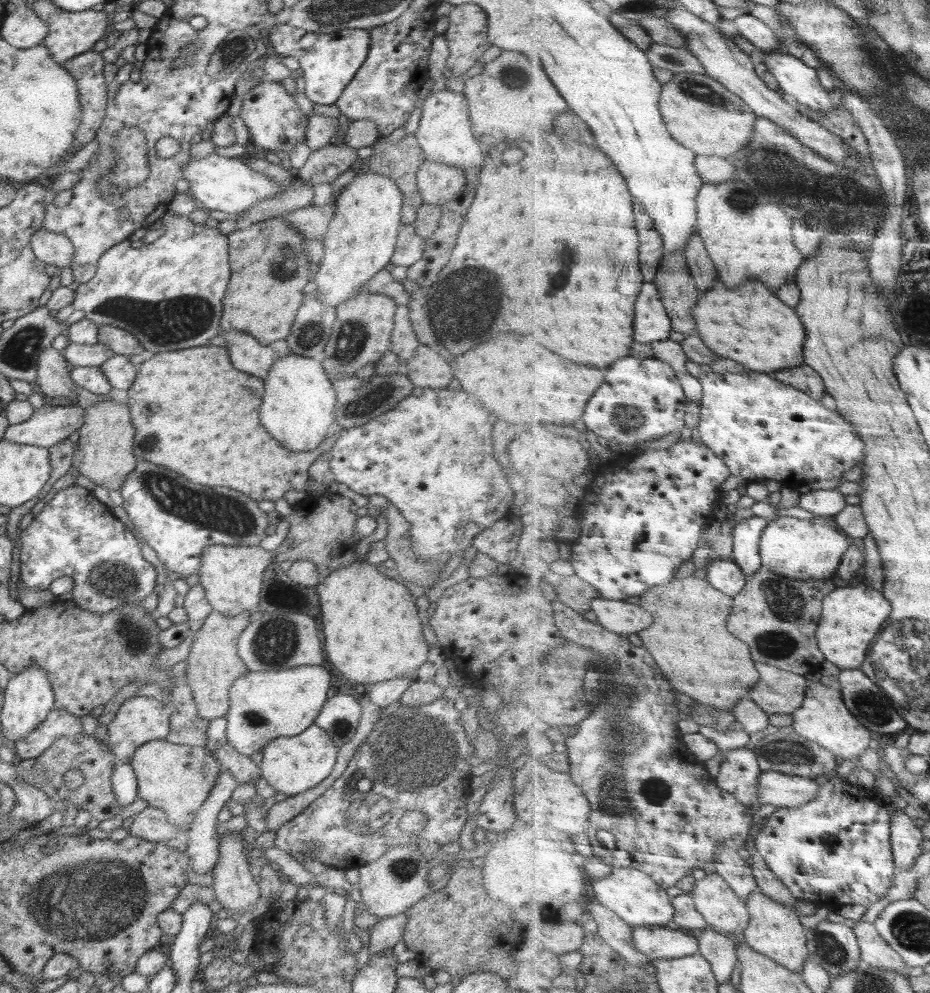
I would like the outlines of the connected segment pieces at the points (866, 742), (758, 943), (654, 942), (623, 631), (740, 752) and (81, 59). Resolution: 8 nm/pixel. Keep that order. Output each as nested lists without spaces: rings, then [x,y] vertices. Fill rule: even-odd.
[[[812,681],[806,702],[798,711],[794,712],[793,718],[793,726],[800,734],[831,750],[840,762],[852,759],[860,760],[870,748],[872,738],[877,737],[848,708],[841,689],[824,686],[820,682]]]
[[[762,890],[754,891],[754,894],[751,894],[747,900],[747,906],[751,910],[751,923],[742,938],[758,952],[777,960],[785,967],[802,973],[805,964],[811,958],[807,928],[798,918],[800,914],[795,909],[780,903]]]
[[[638,925],[635,927],[634,940],[636,946],[647,954],[651,960],[654,959],[675,959],[687,957],[690,955],[697,955],[700,953],[701,944],[700,939],[696,938],[694,934],[683,932],[681,928],[677,927],[675,930],[667,926],[645,926]]]
[[[600,597],[593,602],[593,611],[599,618],[599,624],[624,637],[640,634],[642,630],[654,624],[652,612],[644,610],[637,600],[612,600]],[[636,602],[636,604],[628,604]]]
[[[737,748],[732,752],[727,752],[724,758],[724,764],[720,768],[719,781],[720,788],[726,792],[735,794],[740,802],[752,807],[754,802],[761,802],[759,800],[759,784],[762,780],[764,770],[760,766],[759,754],[755,750],[748,750],[748,748]]]
[[[86,51],[66,62],[63,62],[62,68],[65,68],[76,81],[76,86],[78,87],[80,104],[82,109],[83,117],[80,119],[80,126],[76,129],[76,142],[72,144],[72,148],[70,148],[70,152],[66,153],[66,156],[62,156],[60,161],[67,162],[74,153],[78,153],[81,148],[90,143],[98,132],[98,129],[101,127],[103,118],[105,117],[109,97],[106,95],[108,84],[104,81],[104,65],[109,60],[106,54],[99,51]]]

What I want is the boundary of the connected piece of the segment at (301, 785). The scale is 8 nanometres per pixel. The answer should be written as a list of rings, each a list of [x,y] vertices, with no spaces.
[[[312,724],[299,735],[278,737],[266,744],[262,750],[264,759],[259,765],[261,776],[274,790],[291,797],[314,788],[332,773],[338,752],[339,746],[331,739],[331,736],[317,724]]]

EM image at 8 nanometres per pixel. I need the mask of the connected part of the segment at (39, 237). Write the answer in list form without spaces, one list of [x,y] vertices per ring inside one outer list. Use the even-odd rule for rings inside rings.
[[[40,227],[31,234],[30,246],[38,260],[59,266],[61,271],[72,264],[75,248],[67,236]]]

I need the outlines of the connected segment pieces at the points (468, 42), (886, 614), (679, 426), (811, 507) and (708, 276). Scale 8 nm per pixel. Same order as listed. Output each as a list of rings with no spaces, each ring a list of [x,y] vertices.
[[[474,3],[454,5],[448,15],[448,29],[443,33],[450,50],[444,72],[458,78],[472,66],[490,46],[487,14]]]
[[[866,581],[846,583],[840,586],[824,604],[824,620],[820,622],[820,648],[830,662],[843,669],[856,669],[868,658],[870,646],[874,640],[882,638],[887,626],[892,624],[892,603],[884,592],[873,589]]]
[[[630,355],[608,370],[608,382],[596,392],[592,404],[588,404],[584,420],[596,435],[639,449],[636,446],[647,440],[659,439],[672,432],[680,434],[687,426],[688,401],[676,370],[667,361]]]
[[[838,488],[829,490],[808,490],[799,506],[822,517],[836,517],[847,506],[846,495]]]
[[[698,228],[693,238],[687,242],[684,253],[689,262],[688,266],[693,273],[693,279],[697,281],[702,292],[708,292],[718,280],[718,270],[716,270],[714,260],[708,254],[708,247],[704,242],[705,240]]]

